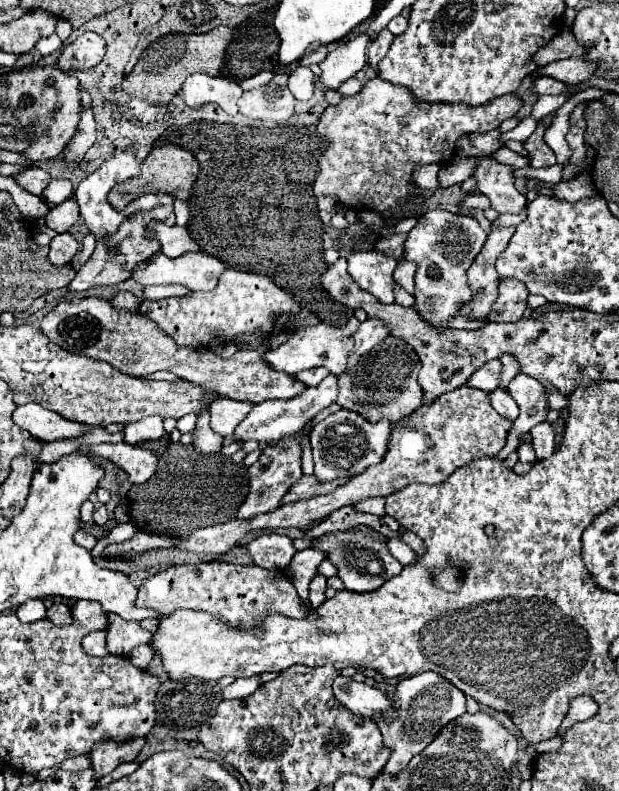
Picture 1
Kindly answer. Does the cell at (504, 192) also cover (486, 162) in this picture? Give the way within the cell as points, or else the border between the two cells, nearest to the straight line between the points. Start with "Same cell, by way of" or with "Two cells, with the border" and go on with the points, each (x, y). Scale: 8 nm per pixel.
Same cell, by way of (492, 187), (493, 169)

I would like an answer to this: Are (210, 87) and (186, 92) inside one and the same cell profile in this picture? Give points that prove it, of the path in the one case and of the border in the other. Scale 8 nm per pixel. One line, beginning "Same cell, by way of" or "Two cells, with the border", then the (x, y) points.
Same cell, by way of (198, 90)

